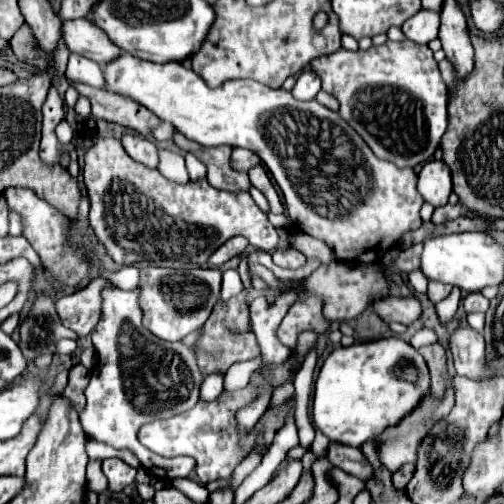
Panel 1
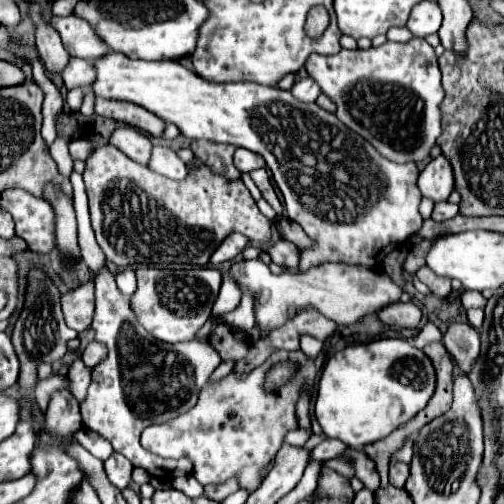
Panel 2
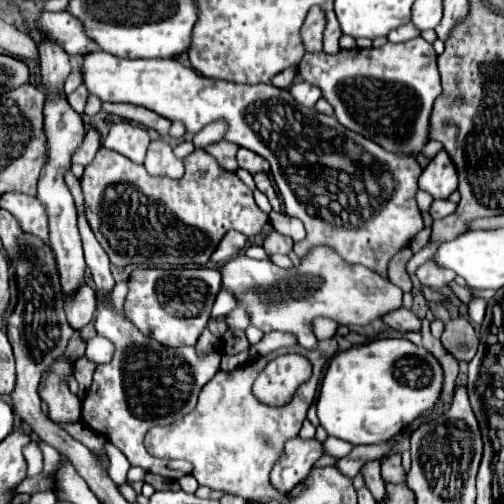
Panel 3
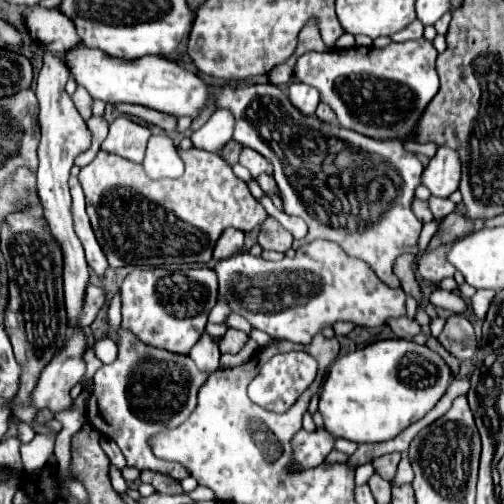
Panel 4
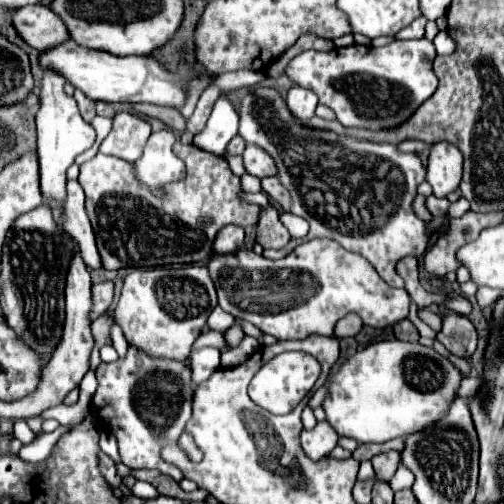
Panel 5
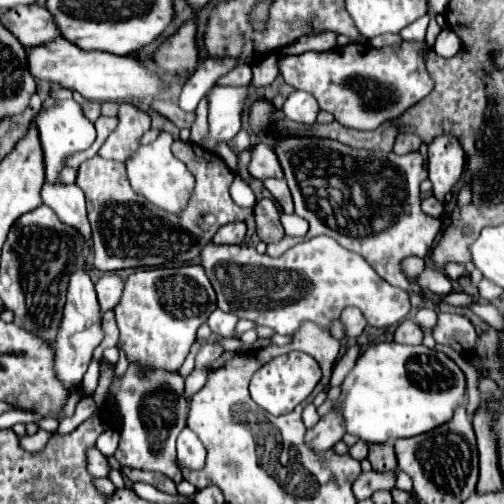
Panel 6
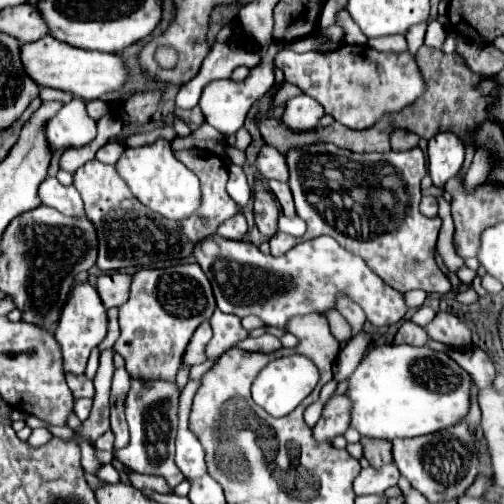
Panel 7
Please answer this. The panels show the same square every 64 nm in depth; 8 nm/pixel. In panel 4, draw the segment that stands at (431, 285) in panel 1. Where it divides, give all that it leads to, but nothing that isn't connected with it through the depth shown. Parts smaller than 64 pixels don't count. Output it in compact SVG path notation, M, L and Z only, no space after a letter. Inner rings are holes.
M444 244L444 246L420 256L418 274L424 280L428 280L432 284L440 284L440 280L454 276L456 270L452 268L452 264L446 262L446 256L444 256L444 252L448 252L448 248L450 248L450 244Z

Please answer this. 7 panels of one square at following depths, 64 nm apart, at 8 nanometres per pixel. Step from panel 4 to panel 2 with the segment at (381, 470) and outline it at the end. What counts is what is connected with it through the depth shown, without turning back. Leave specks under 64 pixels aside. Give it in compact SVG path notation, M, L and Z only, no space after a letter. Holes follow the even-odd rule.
M394 464L390 466L390 484L396 488L404 488L406 480L410 476L410 466L408 464Z

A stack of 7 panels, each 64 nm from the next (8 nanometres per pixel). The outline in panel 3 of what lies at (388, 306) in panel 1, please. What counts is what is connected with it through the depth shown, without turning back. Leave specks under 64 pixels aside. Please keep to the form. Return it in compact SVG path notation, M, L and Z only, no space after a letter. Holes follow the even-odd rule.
M398 308L394 312L388 312L382 316L384 324L388 324L390 328L398 330L398 332L408 332L408 330L420 330L420 318L414 310L410 308Z

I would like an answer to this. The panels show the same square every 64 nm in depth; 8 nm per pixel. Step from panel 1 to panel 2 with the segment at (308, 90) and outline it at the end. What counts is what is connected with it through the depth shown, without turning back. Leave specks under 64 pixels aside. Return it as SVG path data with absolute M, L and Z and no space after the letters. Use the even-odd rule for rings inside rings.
M302 76L296 80L296 84L292 86L292 96L296 96L300 102L314 102L320 94L320 86L316 84L316 80L312 80L310 76Z

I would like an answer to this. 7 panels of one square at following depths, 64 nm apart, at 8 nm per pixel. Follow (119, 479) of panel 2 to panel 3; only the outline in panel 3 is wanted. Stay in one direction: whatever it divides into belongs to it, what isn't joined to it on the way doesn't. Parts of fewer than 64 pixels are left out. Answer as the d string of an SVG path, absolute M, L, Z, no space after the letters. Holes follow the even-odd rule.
M110 442L106 444L106 450L108 450L108 464L110 464L108 466L108 476L112 478L112 482L116 486L126 484L126 474L130 470L130 464L128 464L126 456L116 446L112 446Z

